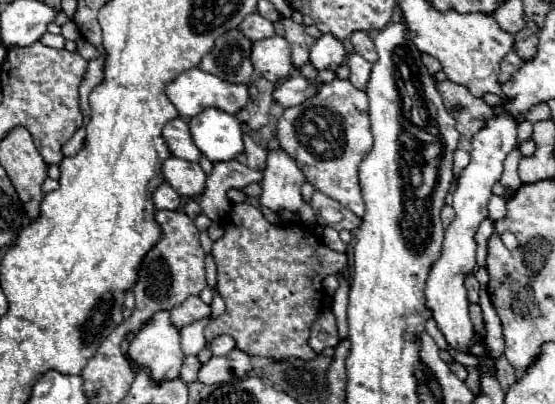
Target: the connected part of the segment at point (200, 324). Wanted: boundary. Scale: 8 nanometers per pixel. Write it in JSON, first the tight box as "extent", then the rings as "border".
{"extent":[180,316,212,354],"border":[[[206,316],[206,318],[202,318],[202,320],[198,320],[198,322],[190,324],[190,326],[186,326],[186,328],[180,332],[180,336],[186,338],[186,354],[198,354],[202,348],[206,348],[204,328],[206,328],[206,324],[208,324],[210,320],[212,320],[212,318]]]}

